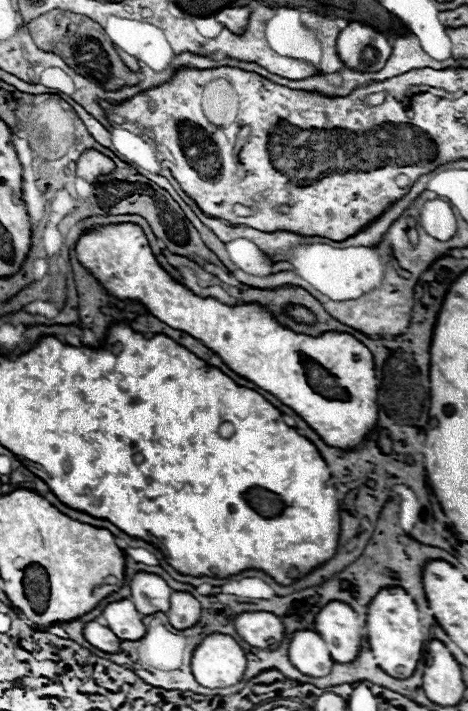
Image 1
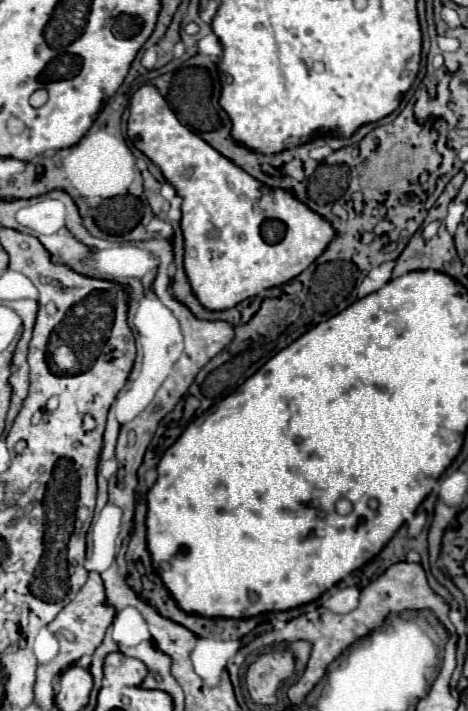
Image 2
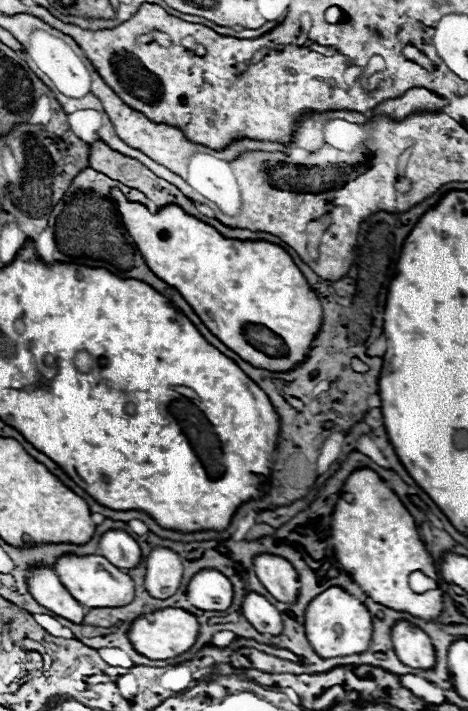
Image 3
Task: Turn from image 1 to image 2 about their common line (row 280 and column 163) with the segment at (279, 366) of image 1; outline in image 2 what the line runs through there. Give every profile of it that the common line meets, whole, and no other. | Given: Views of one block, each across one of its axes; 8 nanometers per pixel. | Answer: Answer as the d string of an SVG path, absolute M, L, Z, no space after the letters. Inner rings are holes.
M142 86L132 96L128 138L162 170L166 182L172 184L176 194L182 198L180 228L184 236L184 272L194 296L210 312L234 308L246 298L258 296L268 288L286 284L288 280L296 278L324 252L324 248L336 236L328 220L306 208L290 192L262 186L240 166L232 164L202 138L182 126L154 86Z

